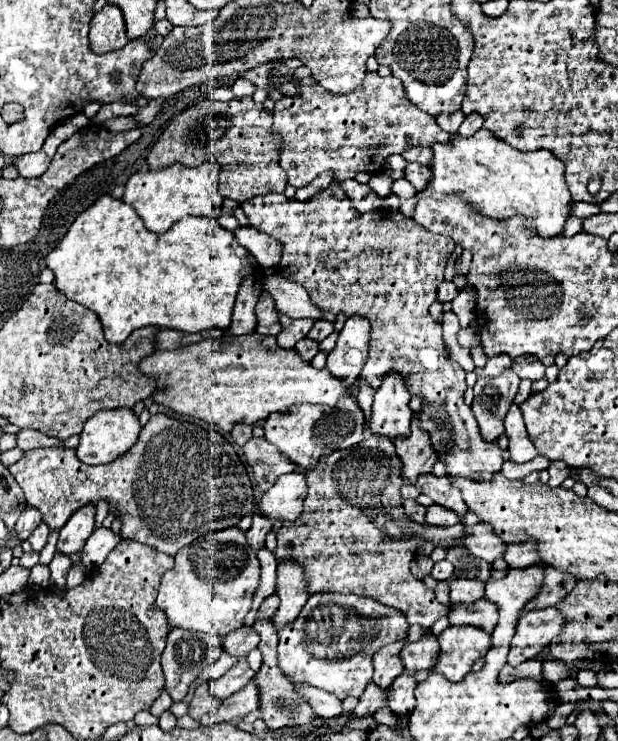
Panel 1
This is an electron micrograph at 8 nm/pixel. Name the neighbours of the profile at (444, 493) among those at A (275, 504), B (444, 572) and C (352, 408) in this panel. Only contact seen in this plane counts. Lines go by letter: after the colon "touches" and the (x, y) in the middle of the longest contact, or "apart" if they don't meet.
A: apart
B: apart
C: apart

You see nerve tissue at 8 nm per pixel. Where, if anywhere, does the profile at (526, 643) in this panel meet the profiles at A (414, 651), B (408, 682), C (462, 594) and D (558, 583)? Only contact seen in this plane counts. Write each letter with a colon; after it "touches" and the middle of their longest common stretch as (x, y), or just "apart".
A: apart
B: apart
C: apart
D: touches (537, 608)

